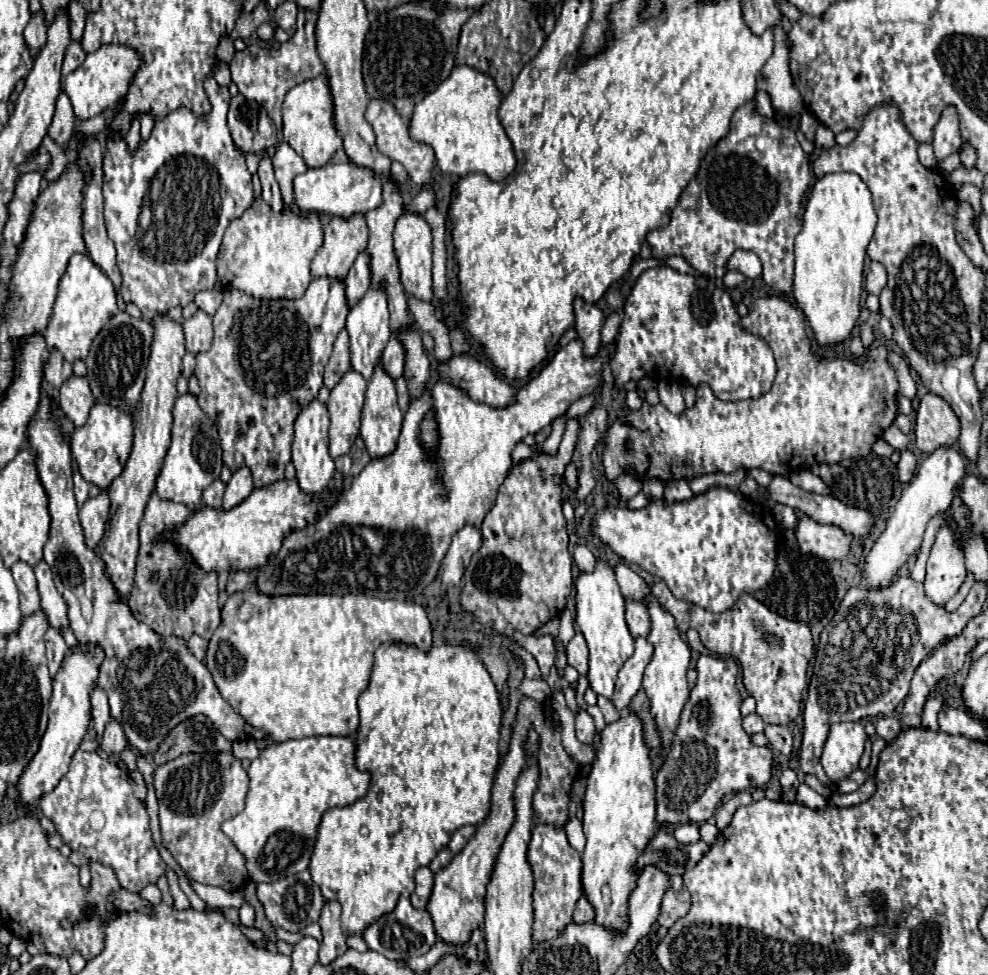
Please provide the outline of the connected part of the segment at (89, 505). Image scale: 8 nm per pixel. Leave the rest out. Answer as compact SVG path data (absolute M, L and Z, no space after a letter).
M102 491L94 499L88 499L80 509L80 523L82 523L82 529L84 529L86 545L90 549L94 549L98 545L98 541L102 539L102 535L106 531L108 509L110 509L110 501L108 501L106 491Z

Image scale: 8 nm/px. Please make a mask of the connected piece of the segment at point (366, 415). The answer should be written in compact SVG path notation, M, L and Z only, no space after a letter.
M376 365L374 375L368 383L368 391L366 391L366 403L362 409L362 427L360 427L360 435L364 439L364 445L370 453L372 459L378 457L386 457L392 455L398 443L398 435L402 429L402 411L396 403L396 389L394 389L394 381L384 373L384 369L380 365Z

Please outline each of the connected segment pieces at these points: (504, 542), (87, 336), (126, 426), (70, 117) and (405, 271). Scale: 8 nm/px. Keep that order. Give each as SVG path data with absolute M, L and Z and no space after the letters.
M568 419L560 451L556 455L536 455L520 465L514 465L506 477L506 481L498 489L496 505L484 517L480 527L482 531L482 547L474 553L462 583L462 607L478 617L480 623L490 625L498 633L512 635L516 629L524 635L532 635L552 617L558 617L564 611L566 599L572 591L572 559L568 551L568 533L566 533L566 519L562 515L562 481L564 469L572 461L574 445L576 445L578 421Z
M76 253L70 259L68 269L60 279L52 317L44 331L46 345L48 349L58 349L68 363L74 363L76 359L84 359L88 355L90 343L100 333L102 325L117 312L116 293L114 293L112 281L92 263L88 255Z
M94 405L86 425L70 435L70 449L80 475L96 485L98 489L108 489L112 479L116 479L130 455L132 447L132 415L110 405Z
M60 93L58 101L56 101L56 113L54 113L54 119L52 119L52 125L48 129L48 135L54 143L58 143L60 147L66 147L66 143L70 141L72 137L72 131L74 131L74 123L76 123L76 117L72 113L72 103L68 101L68 97L64 93Z
M406 213L396 221L394 249L400 265L404 291L420 301L432 301L432 295L434 295L432 293L432 233L424 217Z

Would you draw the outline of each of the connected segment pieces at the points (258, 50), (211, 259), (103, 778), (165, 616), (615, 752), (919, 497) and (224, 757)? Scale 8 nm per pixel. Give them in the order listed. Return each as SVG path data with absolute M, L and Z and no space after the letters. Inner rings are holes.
M300 9L298 11L298 29L286 43L282 43L278 49L262 47L256 43L248 45L244 51L236 51L236 55L230 63L232 81L238 85L238 91L246 99L260 103L268 111L268 115L270 115L270 119L278 131L282 127L280 107L282 107L282 101L284 101L288 89L324 73L324 65L316 53L316 39L314 39L316 17L318 15L314 11Z
M214 77L206 79L206 95L210 99L210 113L206 113L204 117L196 117L190 109L180 107L176 111L172 111L170 115L166 115L162 121L154 123L152 135L148 141L140 141L140 147L136 151L136 155L130 155L126 149L126 141L120 139L118 135L114 135L112 131L106 135L106 153L104 153L104 221L106 221L106 231L108 237L114 241L116 251L118 251L118 267L122 273L122 299L124 303L134 303L140 311L142 311L142 319L144 321L152 321L158 313L166 313L172 307L184 307L188 303L194 301L194 295L204 291L204 289L212 289L214 281L216 281L216 255L218 255L218 247L222 241L222 235L226 231L226 227L230 225L230 221L234 221L236 217L240 217L244 213L244 209L248 209L248 205L252 205L254 195L252 195L252 177L246 171L246 161L244 155L240 151L236 151L232 139L230 139L230 131L226 125L226 113L228 113L228 105L230 105L230 93L228 87L220 87Z
M78 749L68 773L50 793L38 799L38 805L42 813L56 823L64 843L82 853L88 861L114 867L122 889L140 893L146 885L156 883L158 877L164 875L166 863L152 843L146 807L134 795L130 773L124 767L102 759L98 753ZM92 819L96 819L96 829L92 827Z
M156 493L146 505L140 533L140 553L136 563L134 587L128 597L128 607L132 615L148 625L158 635L174 635L188 639L198 633L204 639L210 639L216 627L220 625L220 605L218 605L218 573L204 571L192 557L182 551L170 537L162 533L174 533L190 517L190 509L182 503L162 501Z
M628 711L628 715L622 715L600 731L582 807L586 835L586 849L582 855L584 895L594 905L600 925L626 929L628 895L638 879L638 875L632 873L632 865L656 831L652 757L644 739L642 721L634 711Z
M952 445L952 447L938 447L934 453L930 453L918 467L916 477L904 487L900 501L896 503L888 523L886 531L878 537L874 543L870 555L866 557L866 571L864 571L864 581L868 587L882 587L892 581L896 571L916 555L916 551L922 545L924 529L928 521L940 513L946 511L954 499L954 491L964 475L964 455Z
M188 753L156 767L154 787L160 805L162 843L170 849L178 865L198 883L222 887L226 891L242 889L248 881L242 853L220 831L222 821L244 809L248 793L248 775L232 753Z

